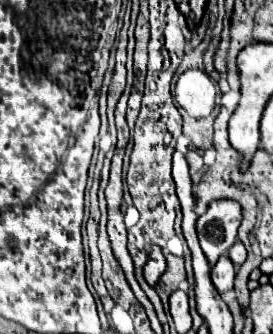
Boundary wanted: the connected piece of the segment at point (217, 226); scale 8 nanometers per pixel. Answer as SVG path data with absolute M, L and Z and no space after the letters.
M213 200L205 214L197 220L197 234L201 248L213 266L219 256L237 242L237 230L243 220L243 208L237 200Z

